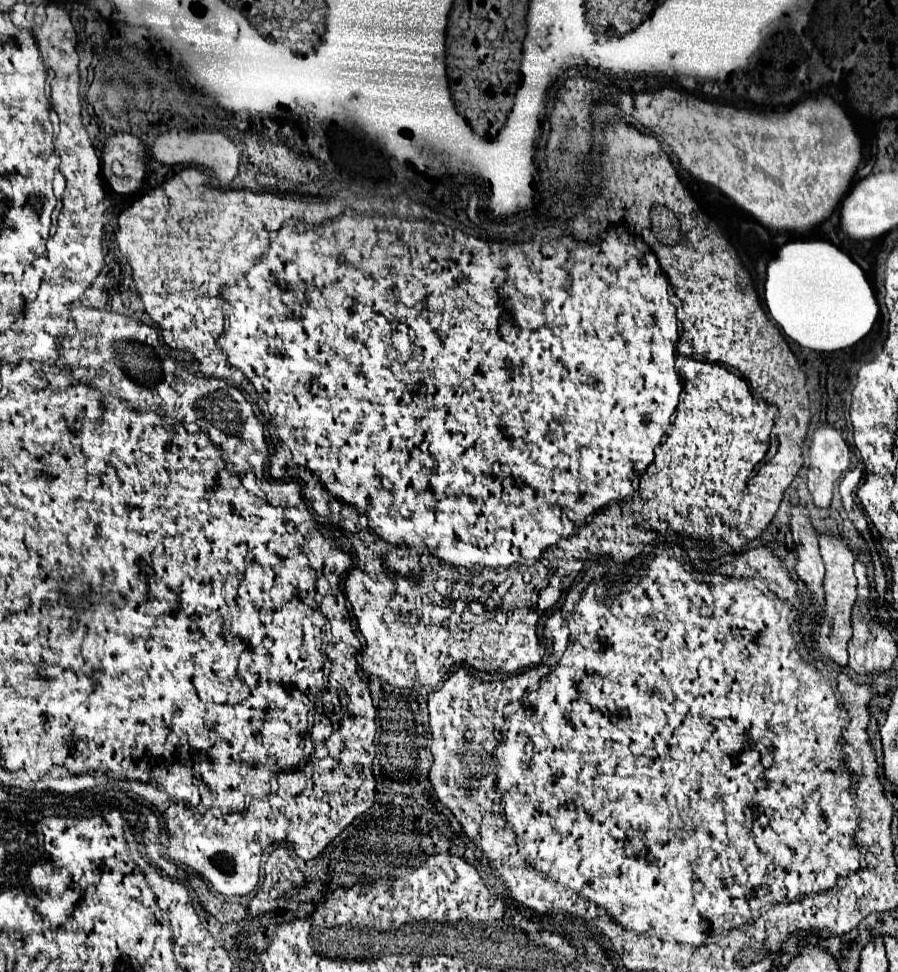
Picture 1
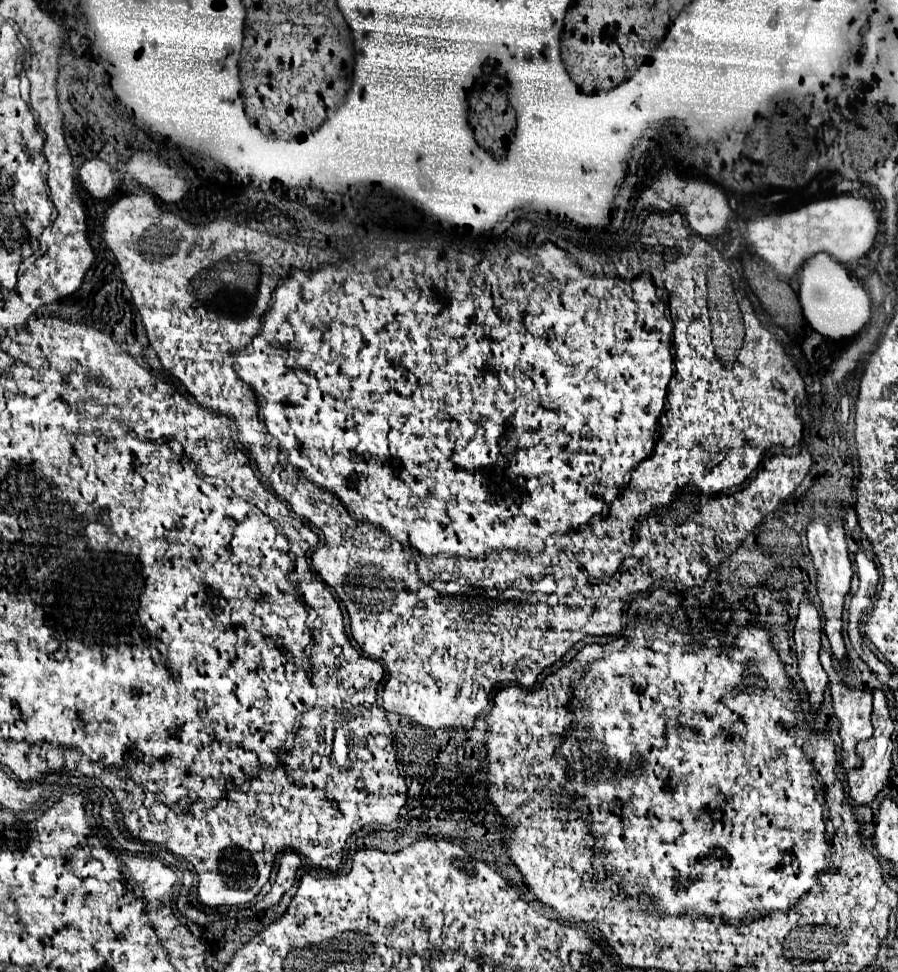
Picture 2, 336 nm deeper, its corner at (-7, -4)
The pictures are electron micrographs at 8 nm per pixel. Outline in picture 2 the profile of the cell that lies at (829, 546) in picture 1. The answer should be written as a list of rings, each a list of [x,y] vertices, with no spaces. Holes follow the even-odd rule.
[[[821,652],[821,664],[825,668],[825,672],[829,674],[829,688],[831,688],[831,696],[833,696],[833,710],[835,716],[839,718],[839,736],[841,736],[841,766],[845,772],[855,770],[857,766],[861,766],[861,758],[855,752],[855,746],[859,740],[871,738],[873,734],[873,726],[871,726],[871,692],[869,690],[849,690],[839,674],[833,670],[831,666],[831,656],[827,652]]]

